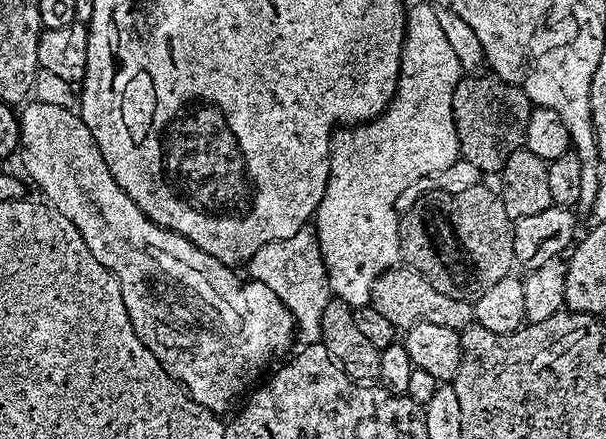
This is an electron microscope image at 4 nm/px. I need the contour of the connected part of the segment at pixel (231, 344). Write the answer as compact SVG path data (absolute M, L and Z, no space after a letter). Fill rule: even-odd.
M50 100L34 101L28 101L22 107L24 110L22 111L20 109L17 114L19 120L17 159L19 158L20 164L23 165L24 171L22 170L22 173L26 175L29 182L29 177L31 177L32 183L30 182L30 185L32 187L35 185L47 197L44 198L46 205L50 206L52 210L61 212L61 216L65 216L65 220L69 220L73 224L73 228L77 228L77 232L81 232L81 240L85 240L85 248L89 248L89 252L93 252L93 260L97 260L97 264L104 266L119 281L119 291L125 300L125 312L129 312L129 320L133 324L135 334L143 341L145 348L149 348L149 352L153 352L153 356L157 356L161 368L165 368L165 372L169 372L172 380L179 383L186 390L189 397L197 404L201 404L206 410L213 411L214 414L220 416L226 415L226 410L235 401L238 403L264 377L264 375L262 376L263 369L274 358L280 357L279 359L282 359L292 349L292 347L290 348L291 341L294 343L297 338L295 317L289 312L289 308L285 303L273 292L269 292L258 280L247 280L247 283L243 286L242 280L235 275L238 273L232 267L217 261L213 256L209 256L205 252L201 252L201 248L197 248L189 240L185 240L185 236L181 236L172 230L164 230L156 222L148 220L145 212L141 212L141 208L137 208L137 204L133 204L133 200L128 194L116 184L115 177L109 172L109 168L105 164L105 160L101 156L101 152L97 148L93 136L89 132L89 128L84 124L82 117L74 109L58 106L50 102Z

